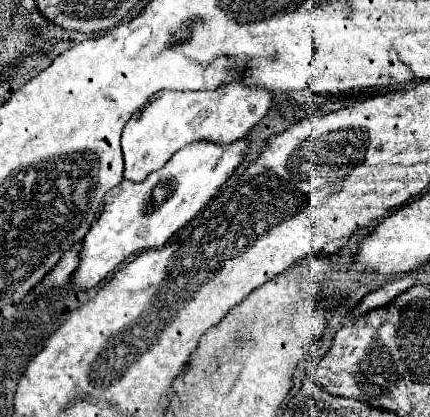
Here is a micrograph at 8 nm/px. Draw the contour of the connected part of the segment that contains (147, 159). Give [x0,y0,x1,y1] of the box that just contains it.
[121,81,273,181]

